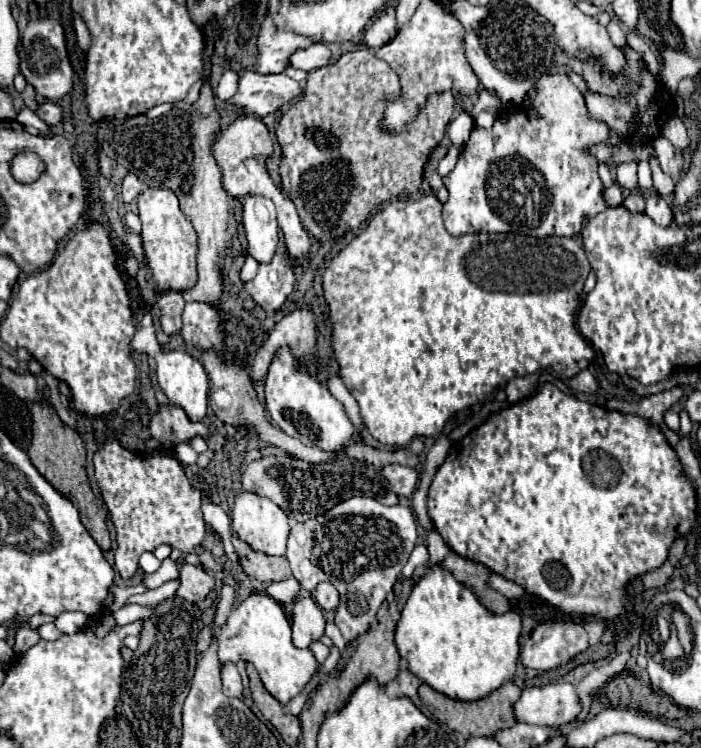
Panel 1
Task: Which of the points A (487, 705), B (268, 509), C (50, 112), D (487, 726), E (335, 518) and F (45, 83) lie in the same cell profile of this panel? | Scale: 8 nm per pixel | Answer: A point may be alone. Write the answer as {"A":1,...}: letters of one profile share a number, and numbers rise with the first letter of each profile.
{"A":1,"B":2,"C":3,"D":1,"E":4,"F":5}

